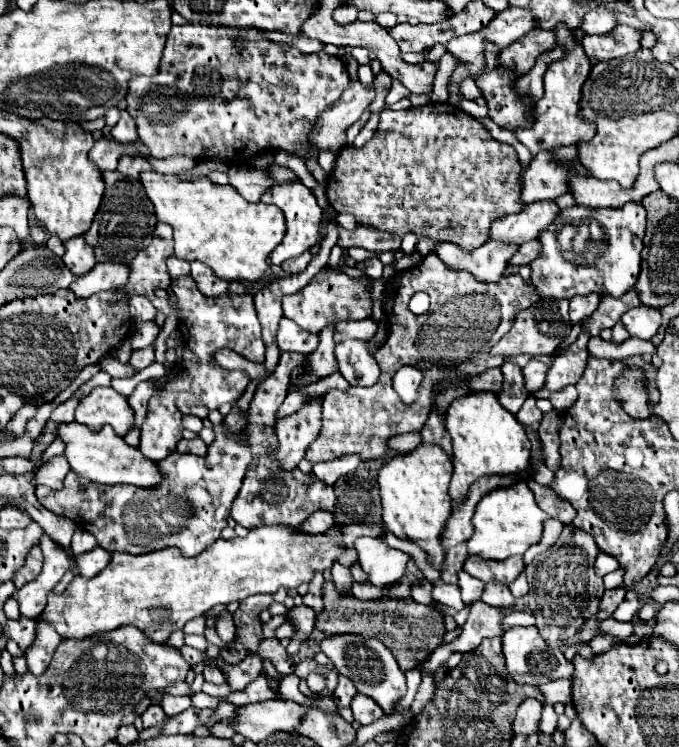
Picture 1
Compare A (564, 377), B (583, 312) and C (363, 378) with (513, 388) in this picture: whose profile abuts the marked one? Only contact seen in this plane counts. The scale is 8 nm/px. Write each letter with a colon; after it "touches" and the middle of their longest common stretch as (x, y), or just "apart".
A: apart
B: apart
C: apart

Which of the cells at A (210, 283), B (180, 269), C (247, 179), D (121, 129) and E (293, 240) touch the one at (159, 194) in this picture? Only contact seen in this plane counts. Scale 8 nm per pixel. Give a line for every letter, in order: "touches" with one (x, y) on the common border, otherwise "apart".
A: touches (211, 270)
B: touches (182, 259)
C: touches (241, 194)
D: apart
E: touches (284, 224)

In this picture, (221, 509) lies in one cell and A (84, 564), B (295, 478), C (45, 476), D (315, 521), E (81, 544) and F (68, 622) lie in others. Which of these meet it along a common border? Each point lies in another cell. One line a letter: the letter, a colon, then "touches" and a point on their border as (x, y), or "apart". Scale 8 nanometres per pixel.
A: touches (104, 549)
B: touches (239, 490)
C: touches (45, 486)
D: apart
E: touches (92, 535)
F: touches (166, 547)

